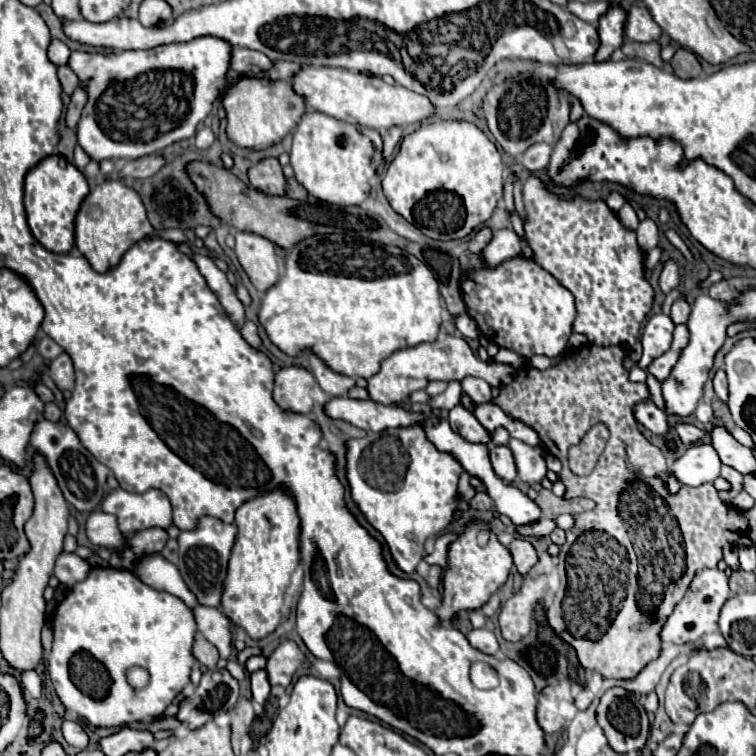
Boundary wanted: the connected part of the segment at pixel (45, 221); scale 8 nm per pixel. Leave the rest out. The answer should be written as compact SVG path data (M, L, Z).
M51 154L25 176L25 210L33 236L51 252L63 254L73 248L73 226L83 198L89 194L87 178L61 154Z

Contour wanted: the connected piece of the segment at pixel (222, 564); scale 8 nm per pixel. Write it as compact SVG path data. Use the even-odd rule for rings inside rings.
M203 516L195 530L185 530L179 534L179 562L177 568L185 578L189 590L199 598L201 606L221 608L223 580L227 574L227 560L235 544L237 526L225 524L213 516Z

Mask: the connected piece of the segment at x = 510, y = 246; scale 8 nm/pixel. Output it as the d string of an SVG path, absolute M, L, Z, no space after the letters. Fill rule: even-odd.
M503 228L503 230L495 230L493 240L483 250L483 258L485 258L487 266L495 268L503 260L509 260L509 258L515 258L517 254L521 254L523 248L525 248L525 240L521 236L517 236L513 228Z

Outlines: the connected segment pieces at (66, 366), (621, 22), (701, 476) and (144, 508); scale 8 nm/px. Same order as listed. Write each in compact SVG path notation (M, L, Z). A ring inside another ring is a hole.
M69 354L57 356L49 366L49 376L57 384L59 390L73 390L75 388L75 374L73 374L73 362Z
M613 4L601 18L599 18L599 40L601 46L595 54L597 62L607 60L617 48L621 48L625 40L625 22L627 22L627 10L619 4Z
M707 442L689 446L687 452L669 466L669 472L673 472L685 486L701 486L705 482L713 482L719 476L719 470L721 460L715 448Z
M123 488L113 490L101 504L103 512L117 516L123 534L131 536L145 528L169 528L171 526L171 502L161 490L147 490L145 494L133 494Z

